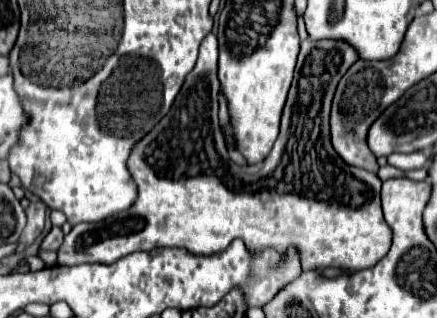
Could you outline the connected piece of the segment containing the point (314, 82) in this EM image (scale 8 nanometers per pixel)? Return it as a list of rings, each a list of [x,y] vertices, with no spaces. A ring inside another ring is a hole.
[[[210,33],[202,41],[194,69],[186,75],[182,91],[178,93],[176,101],[172,103],[168,115],[156,125],[154,131],[150,131],[138,143],[138,147],[134,147],[134,151],[130,155],[128,167],[130,167],[130,173],[132,173],[134,181],[138,183],[138,199],[136,199],[134,207],[130,207],[128,211],[122,211],[118,215],[112,215],[110,219],[106,219],[106,221],[102,221],[98,225],[88,225],[88,223],[76,225],[64,237],[64,243],[58,249],[58,265],[72,267],[72,265],[80,265],[80,263],[114,263],[114,261],[130,255],[130,253],[150,251],[154,247],[184,247],[184,249],[188,249],[190,253],[196,253],[196,255],[214,255],[214,253],[224,251],[234,239],[242,239],[250,253],[260,253],[260,251],[272,247],[280,255],[286,255],[290,247],[298,249],[300,263],[302,263],[304,271],[318,271],[318,269],[326,269],[326,267],[358,271],[358,269],[372,267],[378,259],[382,259],[386,255],[386,251],[390,249],[390,241],[392,241],[390,227],[386,225],[384,215],[382,215],[382,207],[380,207],[380,185],[382,185],[382,181],[378,179],[378,175],[374,175],[370,171],[364,171],[364,169],[358,169],[358,167],[348,167],[334,153],[334,149],[330,145],[330,127],[328,127],[328,115],[330,115],[330,103],[332,103],[334,89],[336,89],[338,81],[342,79],[342,75],[348,71],[348,67],[354,65],[354,61],[358,61],[358,59],[360,59],[358,51],[350,43],[346,43],[346,41],[334,41],[334,39],[322,39],[322,41],[316,41],[316,43],[310,41],[310,39],[302,41],[302,49],[300,49],[296,71],[294,71],[294,81],[292,81],[292,87],[290,87],[290,93],[288,93],[288,99],[286,99],[286,105],[284,105],[284,113],[282,113],[280,135],[278,135],[278,139],[274,143],[274,147],[282,147],[282,157],[280,155],[278,157],[268,157],[266,163],[258,163],[256,165],[256,185],[244,185],[242,183],[242,169],[228,157],[228,149],[226,149],[226,143],[224,143],[224,137],[222,137],[222,131],[220,131],[220,125],[218,125],[218,93],[220,93],[220,81],[218,81],[218,41]]]

